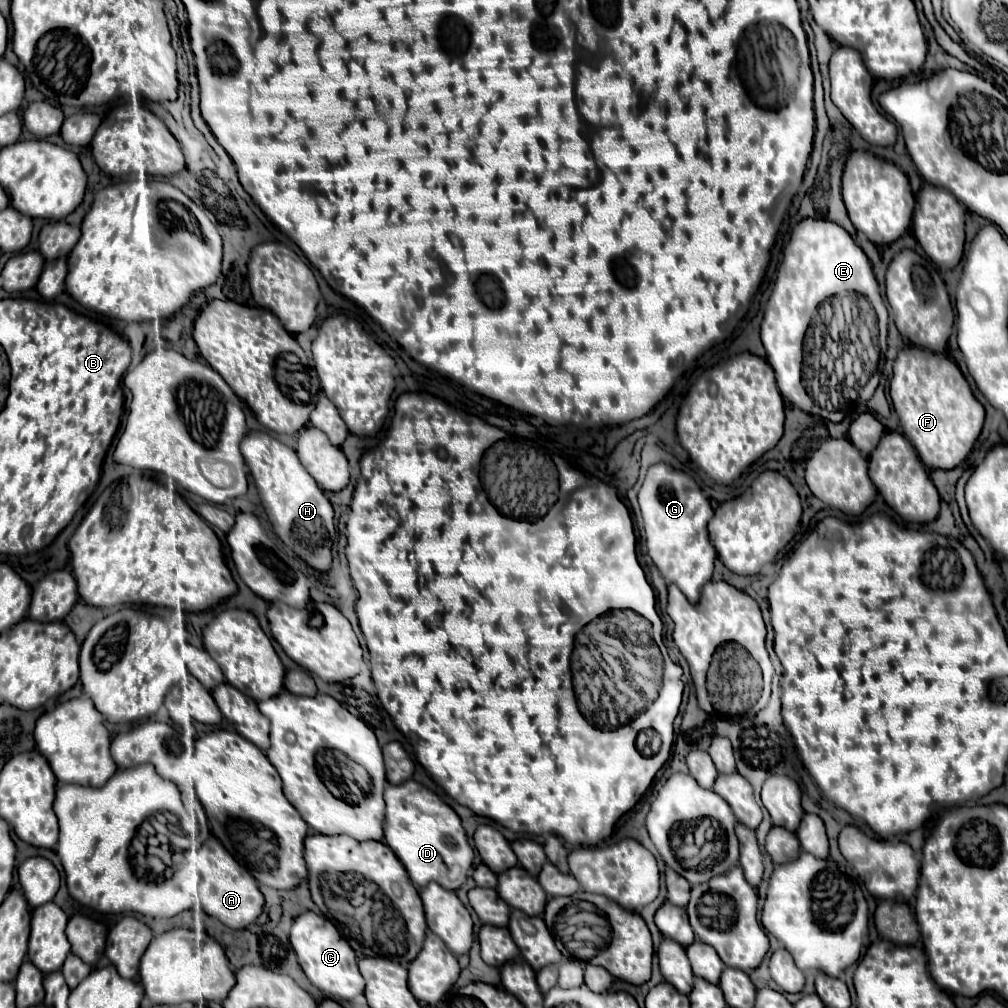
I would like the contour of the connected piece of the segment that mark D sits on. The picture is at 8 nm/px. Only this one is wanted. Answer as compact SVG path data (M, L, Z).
M407 780L403 784L387 784L385 790L385 844L403 862L411 882L417 888L439 882L447 890L457 890L473 864L473 848L467 842L461 818L427 786Z

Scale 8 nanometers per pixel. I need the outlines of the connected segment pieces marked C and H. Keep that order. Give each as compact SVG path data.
M311 910L299 914L291 928L291 946L299 958L303 972L307 974L307 978L319 990L323 990L329 998L351 1000L363 992L365 982L357 970L357 956L355 956L353 948L347 944L347 940L333 926L331 920L323 918L321 914L315 914Z
M253 432L243 438L241 452L255 478L261 504L265 506L275 534L301 558L305 558L309 566L315 570L327 570L331 566L331 544L337 538L333 506L319 484L303 468L295 450L269 434Z

